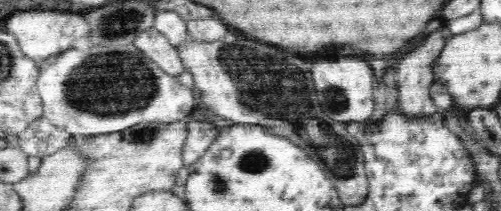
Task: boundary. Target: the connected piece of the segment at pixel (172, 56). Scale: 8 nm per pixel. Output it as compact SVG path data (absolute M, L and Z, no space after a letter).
M155 27L136 36L134 45L159 66L159 69L172 76L179 76L182 70L179 53L162 32Z

